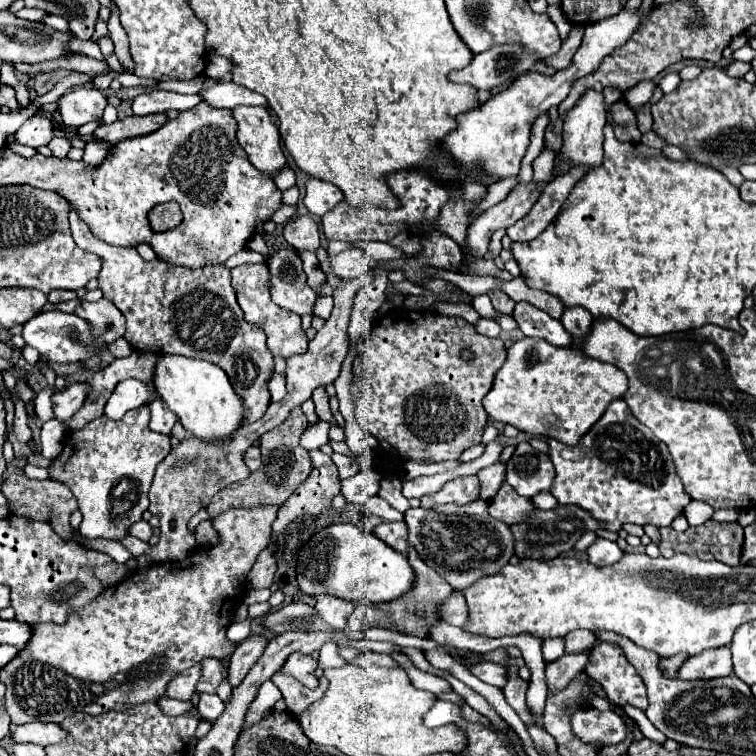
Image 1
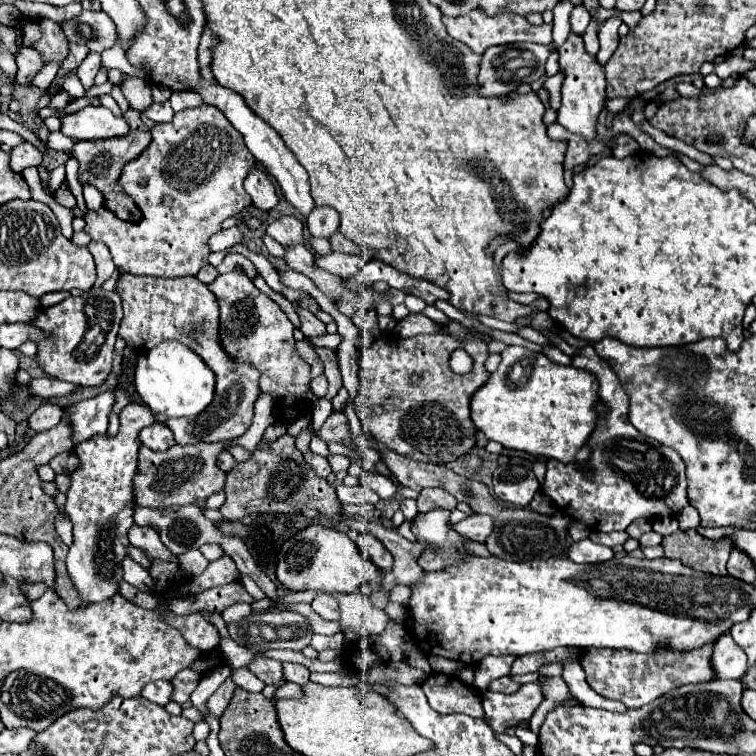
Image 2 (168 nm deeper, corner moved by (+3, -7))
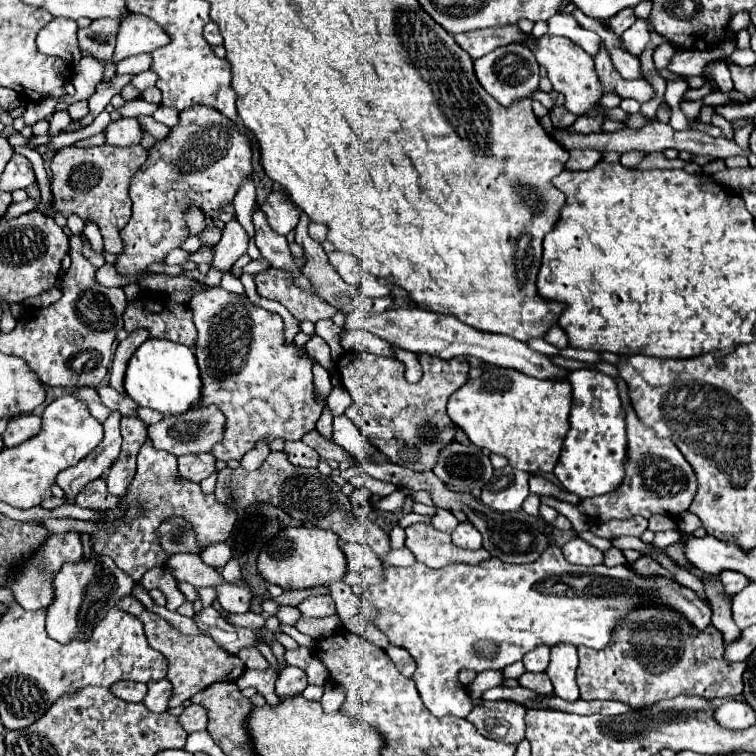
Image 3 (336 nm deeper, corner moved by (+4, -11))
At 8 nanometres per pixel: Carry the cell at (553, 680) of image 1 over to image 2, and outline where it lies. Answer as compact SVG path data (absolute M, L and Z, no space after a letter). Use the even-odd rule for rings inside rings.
M538 681L522 685L516 693L482 693L484 721L492 727L494 733L504 733L508 727L526 723L536 707L542 703L542 687Z

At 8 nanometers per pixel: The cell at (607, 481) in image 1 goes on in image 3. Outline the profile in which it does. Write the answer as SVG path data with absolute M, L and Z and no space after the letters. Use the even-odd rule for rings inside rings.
M617 377L617 389L625 411L625 423L627 423L627 461L625 461L625 479L623 483L601 497L589 497L581 499L577 503L577 509L589 517L595 519L595 523L605 523L611 519L629 519L633 515L641 515L649 519L651 515L669 515L677 517L683 511L687 511L693 495L695 495L695 473L691 471L691 465L685 461L681 451L671 443L671 439L657 437L649 427L643 427L631 407L629 389L627 383Z

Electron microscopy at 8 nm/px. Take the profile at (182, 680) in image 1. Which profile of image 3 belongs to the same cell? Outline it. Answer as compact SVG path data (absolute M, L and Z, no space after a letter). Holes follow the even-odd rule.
M115 683L115 687L111 687L111 691L123 701L141 703L147 695L147 685L143 685L143 683Z

